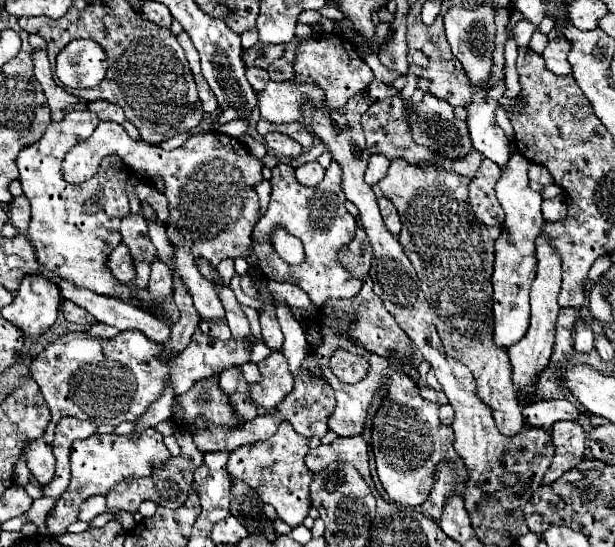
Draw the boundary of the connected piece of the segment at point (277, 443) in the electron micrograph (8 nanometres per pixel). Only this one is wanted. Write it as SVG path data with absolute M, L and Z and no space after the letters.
M283 422L271 438L263 442L239 446L237 450L233 450L227 462L229 478L235 482L249 484L259 494L259 498L265 504L271 504L277 510L277 516L285 520L291 528L303 524L311 508L309 484L313 480L313 472L305 466L305 460L303 460L309 450L307 444L309 444L307 438L303 438L301 434L295 434L293 426L289 422Z

